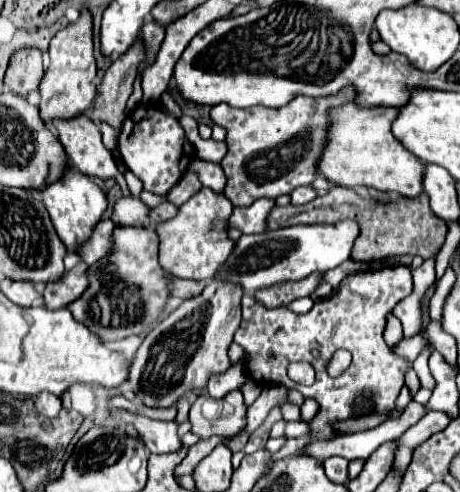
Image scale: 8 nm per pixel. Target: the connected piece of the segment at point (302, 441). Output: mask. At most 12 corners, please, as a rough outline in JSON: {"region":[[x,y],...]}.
{"region":[[288,438],[274,460],[298,454],[312,438]]}

